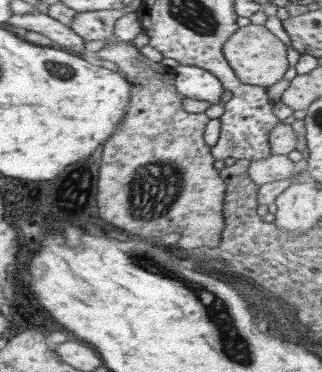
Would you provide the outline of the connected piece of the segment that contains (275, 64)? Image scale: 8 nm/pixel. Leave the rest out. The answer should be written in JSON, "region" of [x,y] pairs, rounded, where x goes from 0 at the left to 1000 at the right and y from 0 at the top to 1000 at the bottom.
{"region":[[[776,62],[739,73],[739,81],[696,116],[693,142],[752,226],[829,237],[876,215],[898,183],[888,132],[888,121],[820,67]]]}

